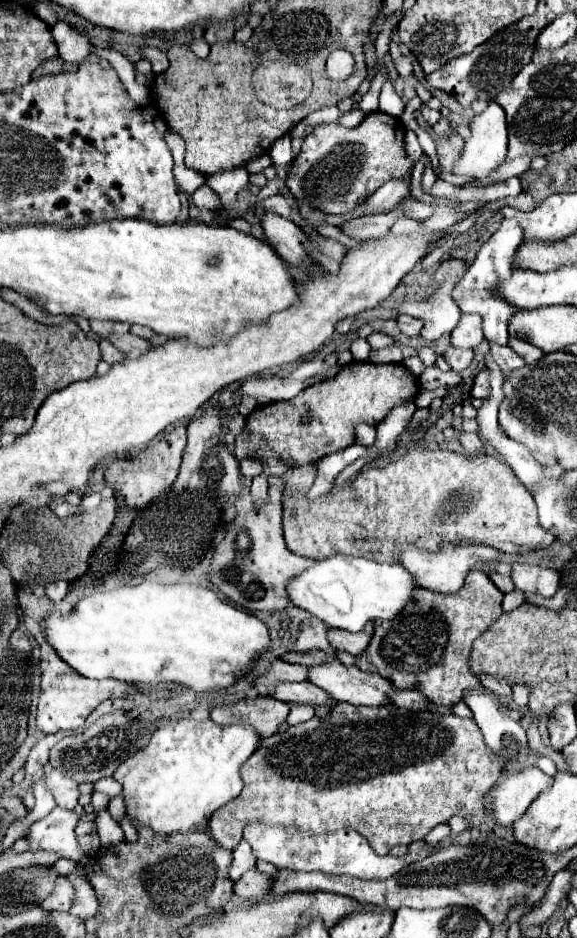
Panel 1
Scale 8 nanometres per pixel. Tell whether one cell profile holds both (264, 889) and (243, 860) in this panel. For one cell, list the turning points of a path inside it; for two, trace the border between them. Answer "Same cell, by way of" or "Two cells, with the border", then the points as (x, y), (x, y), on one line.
Two cells, with the border (234, 882), (239, 881), (244, 876), (244, 873), (247, 873), (250, 869), (256, 868)

